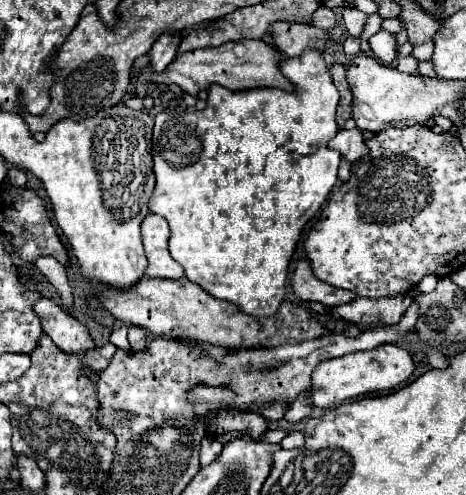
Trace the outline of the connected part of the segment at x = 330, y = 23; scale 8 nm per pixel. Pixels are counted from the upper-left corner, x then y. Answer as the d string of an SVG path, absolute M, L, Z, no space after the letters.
M320 6L320 8L316 10L316 14L312 16L310 24L316 26L316 28L322 28L322 30L330 30L330 28L334 28L334 24L336 24L336 16L334 16L334 12L332 12L328 6Z

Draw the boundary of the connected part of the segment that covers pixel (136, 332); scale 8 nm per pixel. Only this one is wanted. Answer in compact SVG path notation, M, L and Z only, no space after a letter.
M130 326L130 330L128 330L128 340L130 340L130 348L132 348L134 352L140 352L140 350L146 348L148 336L146 336L146 332L144 332L142 328Z

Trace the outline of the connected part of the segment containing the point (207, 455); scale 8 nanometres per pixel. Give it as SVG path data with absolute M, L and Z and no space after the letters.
M206 436L206 438L202 440L202 448L200 448L200 464L206 466L206 464L214 462L216 456L220 454L220 450L222 450L222 444L220 444L216 438Z

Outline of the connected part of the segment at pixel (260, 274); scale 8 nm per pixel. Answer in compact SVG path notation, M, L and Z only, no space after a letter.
M304 50L296 58L282 58L279 64L283 75L288 78L290 84L294 84L292 92L284 90L272 90L272 88L254 88L254 90L226 90L222 86L210 86L208 88L208 102L204 110L196 112L184 112L184 114L170 114L160 112L154 116L154 138L152 138L152 158L154 158L154 174L156 174L156 188L152 192L152 198L148 202L148 210L152 214L158 214L168 220L170 224L170 254L174 260L178 260L184 266L184 274L188 280L202 286L210 296L228 300L246 314L254 316L272 316L276 314L278 306L284 300L286 294L286 276L288 276L288 264L292 258L292 252L296 248L296 242L300 240L300 232L304 224L318 212L318 208L328 198L332 186L336 184L338 176L338 162L340 154L336 150L330 150L326 144L330 138L338 132L336 124L336 106L338 106L338 90L332 84L330 72L326 68L326 62L320 52L316 50Z

